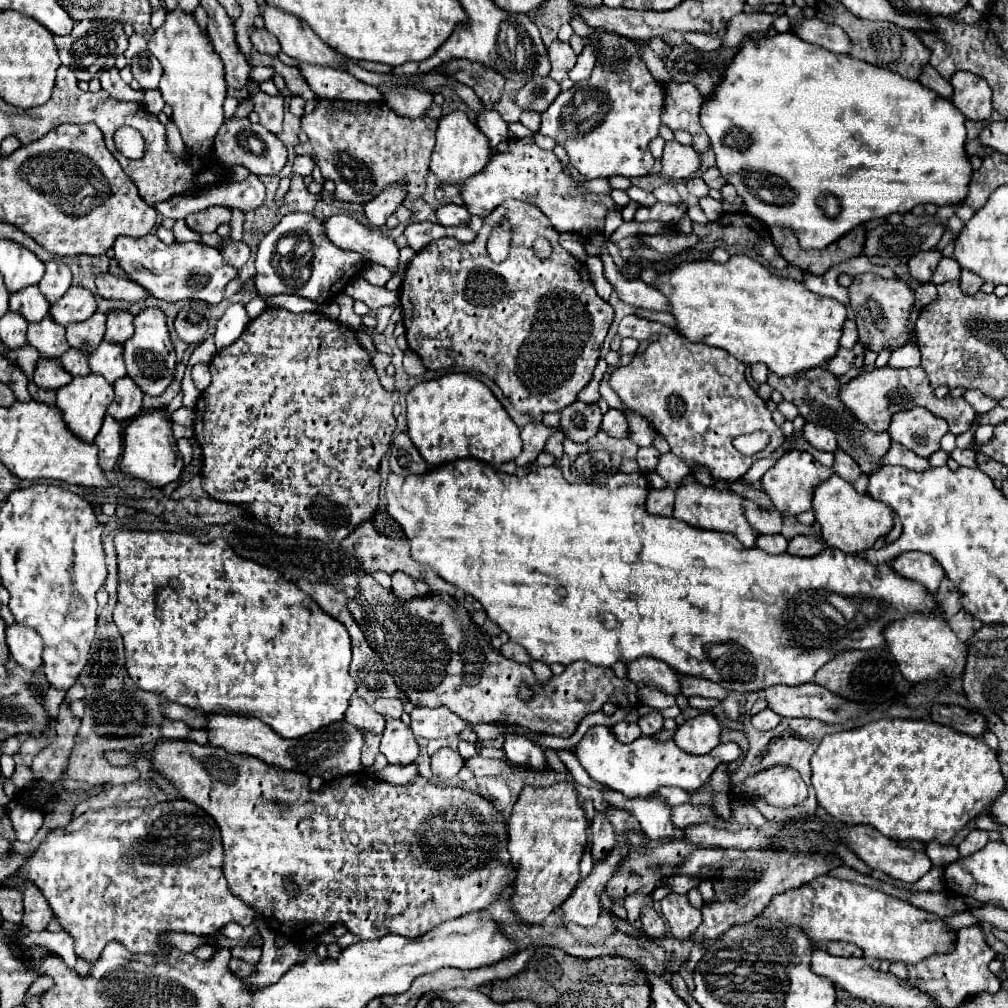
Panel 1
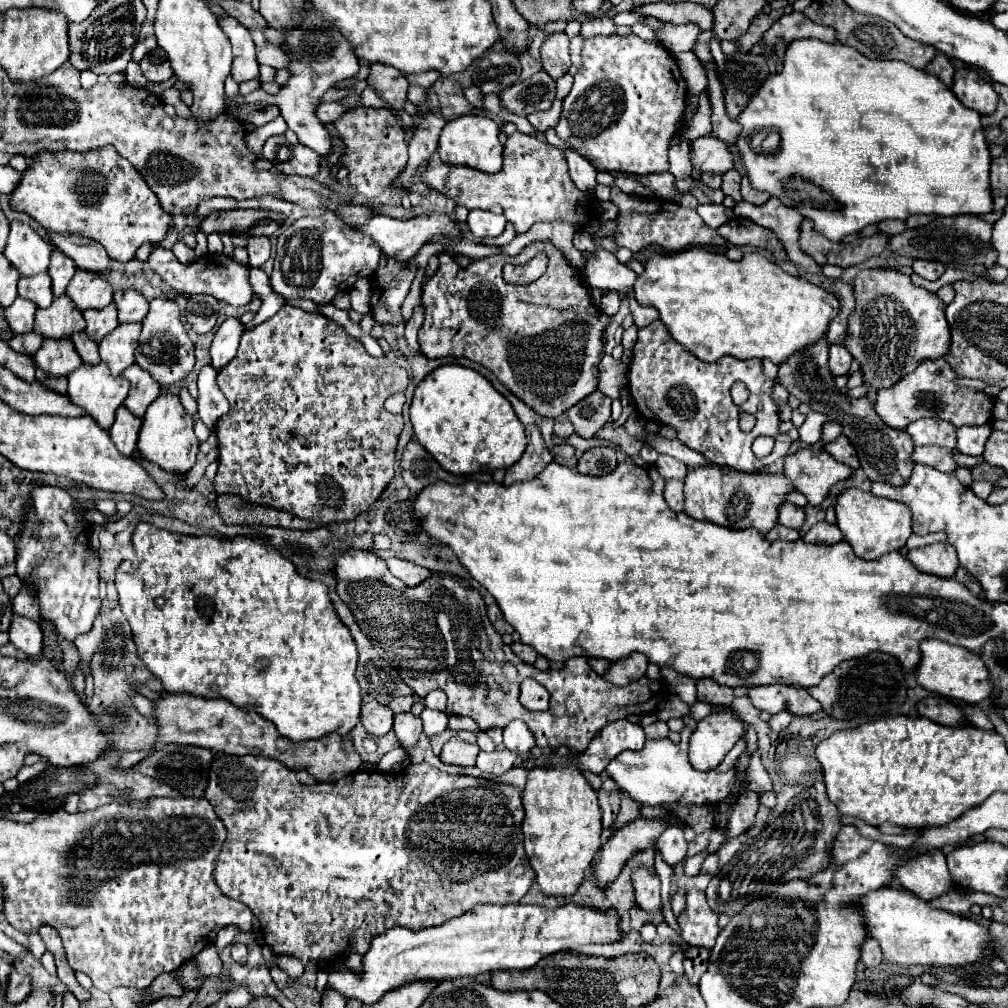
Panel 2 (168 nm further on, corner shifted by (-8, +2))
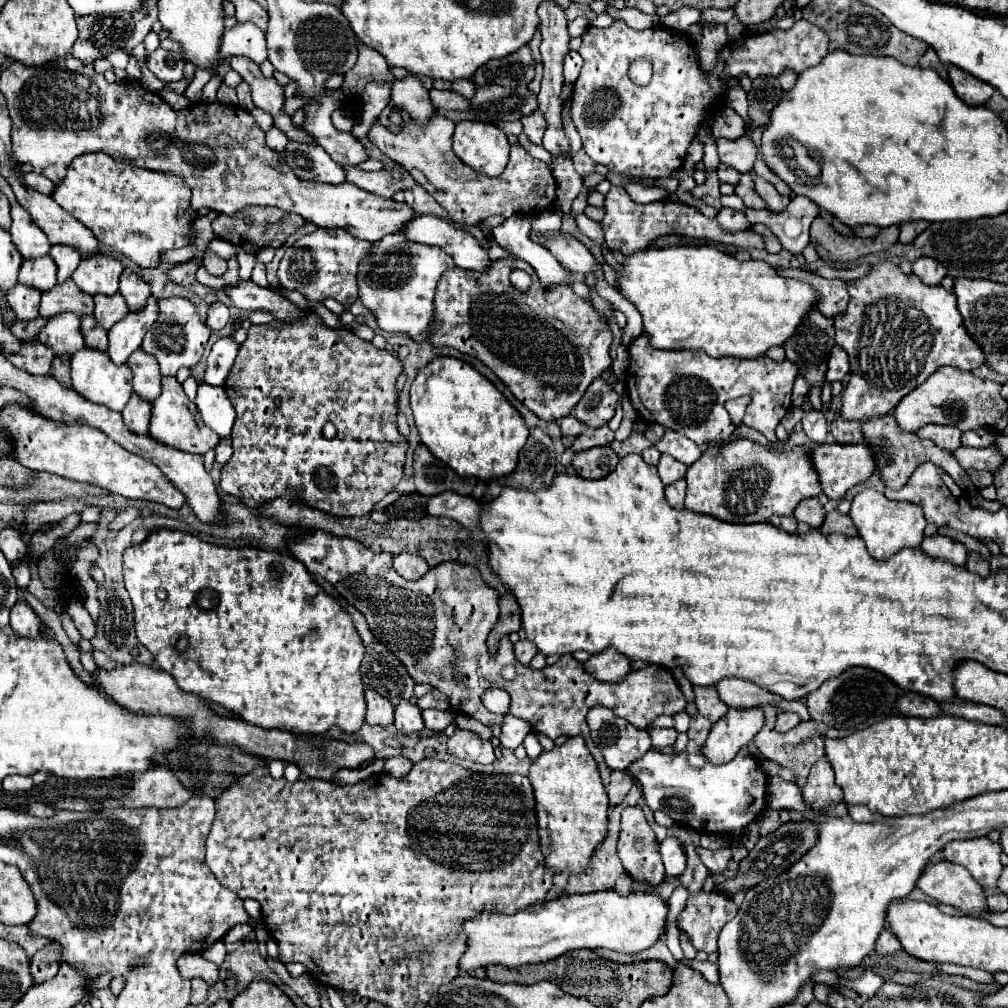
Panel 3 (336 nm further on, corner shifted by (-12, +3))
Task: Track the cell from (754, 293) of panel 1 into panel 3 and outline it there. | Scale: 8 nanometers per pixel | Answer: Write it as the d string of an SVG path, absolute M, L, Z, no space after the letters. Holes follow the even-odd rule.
M690 245L690 247L668 247L668 249L644 249L632 257L626 259L624 263L624 273L618 275L620 279L620 291L622 295L632 301L638 311L642 313L644 317L644 333L650 337L650 343L654 347L660 347L660 349L672 349L672 351L682 351L682 349L688 349L688 351L704 351L708 353L710 357L740 357L740 359L758 359L762 355L766 355L766 351L770 347L782 347L792 335L794 331L798 329L798 323L804 321L804 317L808 315L808 311L812 307L816 307L818 303L818 291L806 283L800 283L796 279L788 279L788 277L782 277L772 265L768 265L766 261L738 261L734 259L732 255L726 255L722 251L718 251L716 247L712 245Z

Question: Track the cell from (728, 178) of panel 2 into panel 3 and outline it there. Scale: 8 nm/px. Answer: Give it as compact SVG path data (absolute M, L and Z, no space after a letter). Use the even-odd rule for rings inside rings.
M742 173L742 179L740 179L740 183L736 185L734 193L736 193L736 195L744 201L744 205L750 207L750 209L764 209L764 207L766 207L766 205L762 203L762 199L758 197L758 193L754 191L754 183L752 183L752 177L750 177L748 173Z

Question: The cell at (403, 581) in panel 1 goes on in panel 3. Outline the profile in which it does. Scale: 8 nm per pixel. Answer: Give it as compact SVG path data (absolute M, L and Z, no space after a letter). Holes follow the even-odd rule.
M400 553L394 557L394 569L398 575L402 575L408 581L418 581L424 577L424 573L430 569L424 559L418 559L418 555L406 555Z

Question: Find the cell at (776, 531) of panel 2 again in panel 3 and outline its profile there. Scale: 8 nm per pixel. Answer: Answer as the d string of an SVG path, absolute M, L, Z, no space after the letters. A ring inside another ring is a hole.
M790 515L790 517L774 517L770 521L774 527L780 527L782 531L788 531L788 533L796 533L796 519Z

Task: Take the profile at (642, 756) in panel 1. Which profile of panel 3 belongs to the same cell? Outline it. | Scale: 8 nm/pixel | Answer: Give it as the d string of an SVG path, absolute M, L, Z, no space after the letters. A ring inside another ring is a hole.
M694 715L690 719L688 745L684 751L666 755L662 751L650 749L642 759L634 761L628 767L628 773L642 787L644 801L652 811L664 811L676 823L688 825L698 833L714 831L734 833L736 837L740 837L748 823L766 807L768 777L746 747L740 749L734 761L726 765L714 767L706 763L706 759L702 759L702 745L706 741L706 735L710 733L710 727L712 723L708 719Z

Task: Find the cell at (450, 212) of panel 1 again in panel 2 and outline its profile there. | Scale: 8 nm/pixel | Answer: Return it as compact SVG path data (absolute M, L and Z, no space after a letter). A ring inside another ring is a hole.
M472 210L468 216L468 228L474 236L486 238L486 236L500 236L504 232L506 218L500 214L484 212L484 210Z

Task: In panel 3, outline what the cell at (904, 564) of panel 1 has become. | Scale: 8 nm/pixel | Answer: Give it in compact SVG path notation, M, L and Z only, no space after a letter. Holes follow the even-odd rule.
M946 535L924 537L920 543L920 549L932 559L946 559L958 567L962 567L966 563L966 555L968 555L968 549L962 543L946 537Z

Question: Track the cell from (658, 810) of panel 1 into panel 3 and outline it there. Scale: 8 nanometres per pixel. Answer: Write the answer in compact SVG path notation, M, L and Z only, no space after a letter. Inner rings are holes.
M668 835L660 843L660 855L662 855L668 877L678 877L678 875L684 873L684 869L686 869L686 849L676 837Z

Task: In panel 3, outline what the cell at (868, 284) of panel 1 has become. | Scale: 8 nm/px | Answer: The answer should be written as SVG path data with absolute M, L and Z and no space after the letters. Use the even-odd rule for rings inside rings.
M888 261L874 263L866 277L848 281L850 303L846 311L834 317L836 345L840 345L850 357L850 383L842 395L842 419L868 419L872 415L890 413L898 401L928 379L942 365L952 365L962 371L972 371L982 365L982 351L966 335L962 317L956 309L956 297L942 285L928 287L916 275L906 275L898 265Z

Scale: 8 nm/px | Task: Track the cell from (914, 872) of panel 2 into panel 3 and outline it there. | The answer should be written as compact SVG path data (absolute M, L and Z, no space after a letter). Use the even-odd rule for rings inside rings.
M946 859L934 861L926 865L916 887L928 897L964 909L970 915L978 915L986 911L986 895L984 889L974 883L972 875Z

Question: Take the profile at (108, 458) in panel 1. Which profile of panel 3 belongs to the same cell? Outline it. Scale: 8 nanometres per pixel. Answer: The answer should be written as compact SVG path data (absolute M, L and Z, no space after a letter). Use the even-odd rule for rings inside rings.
M132 395L128 405L122 411L124 417L124 425L136 433L136 435L146 435L148 425L150 425L150 403L138 399L138 395Z

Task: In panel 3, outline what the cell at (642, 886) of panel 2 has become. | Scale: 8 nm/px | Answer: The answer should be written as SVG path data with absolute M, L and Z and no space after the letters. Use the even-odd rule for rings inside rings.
M640 807L622 813L618 855L626 873L642 883L658 887L664 881L664 865L658 855L658 841Z

